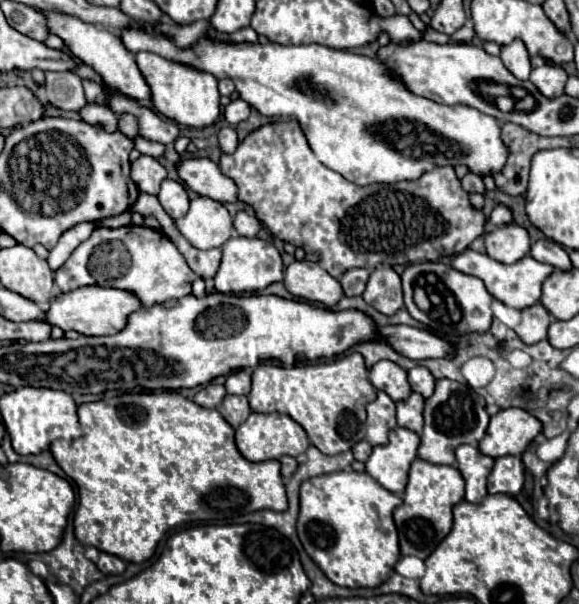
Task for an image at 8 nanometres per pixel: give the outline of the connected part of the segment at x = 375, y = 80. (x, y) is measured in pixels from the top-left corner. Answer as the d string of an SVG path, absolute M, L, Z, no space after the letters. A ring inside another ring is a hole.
M127 29L121 33L123 45L131 51L153 51L165 59L173 59L185 65L203 69L217 79L229 77L241 99L253 105L259 113L267 117L295 115L313 153L317 159L341 173L347 181L355 185L371 183L399 183L415 181L423 173L439 167L465 165L475 175L495 175L499 173L509 157L509 147L501 141L501 125L495 117L489 117L469 105L441 105L425 97L409 93L399 81L385 75L385 69L369 57L355 55L349 51L329 49L323 45L277 45L277 43L215 43L211 39L199 41L193 49L177 49L167 37L153 37L141 29Z

